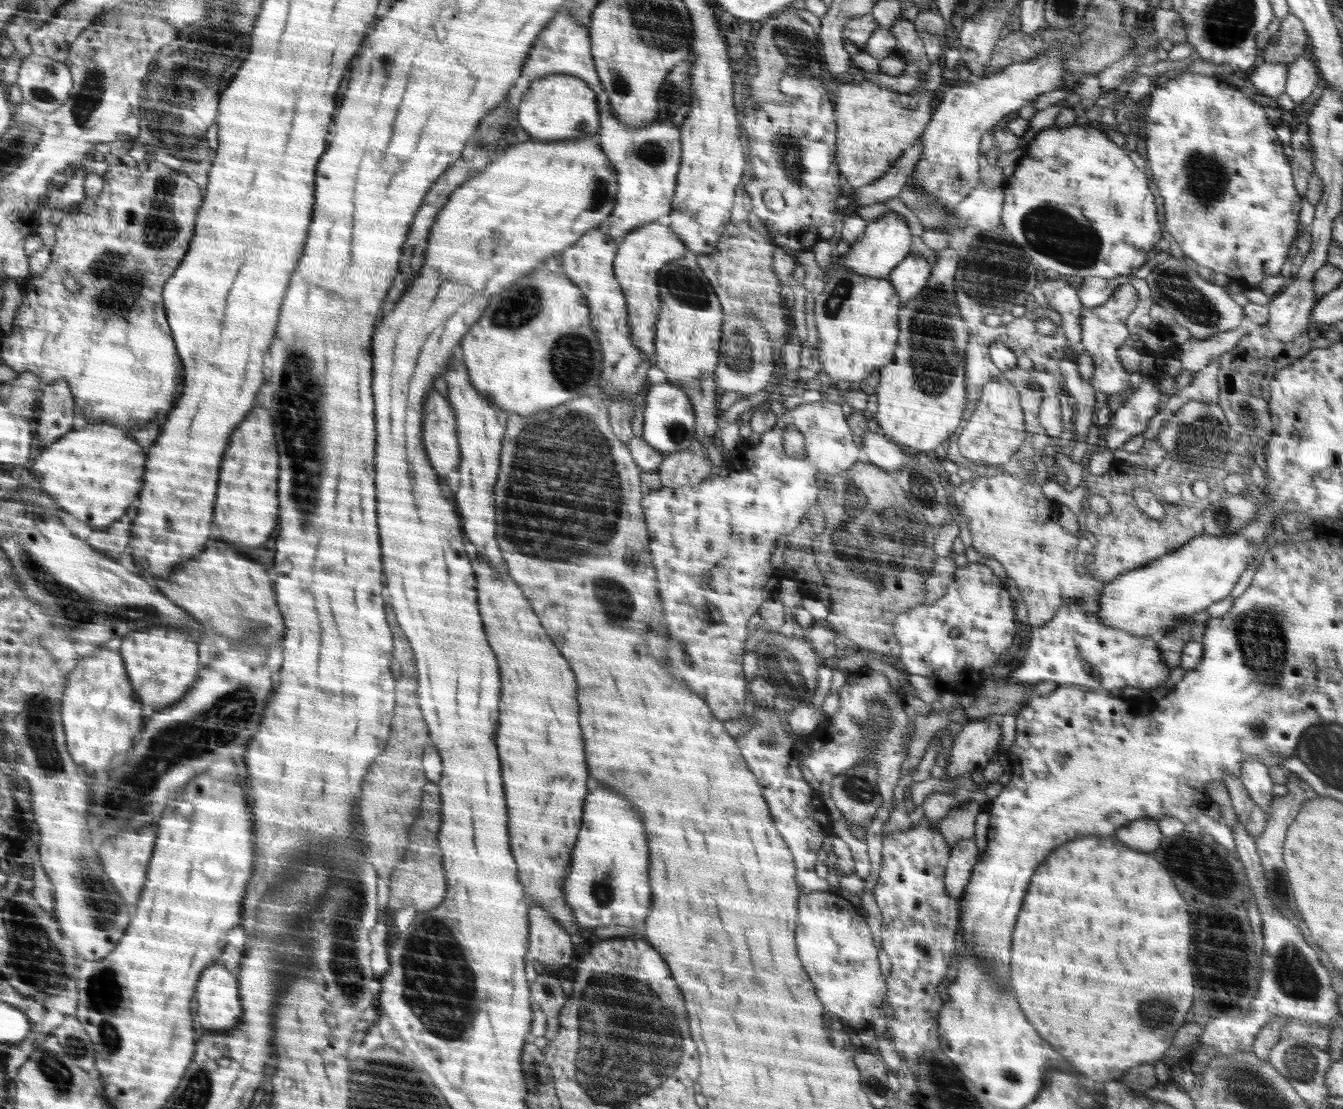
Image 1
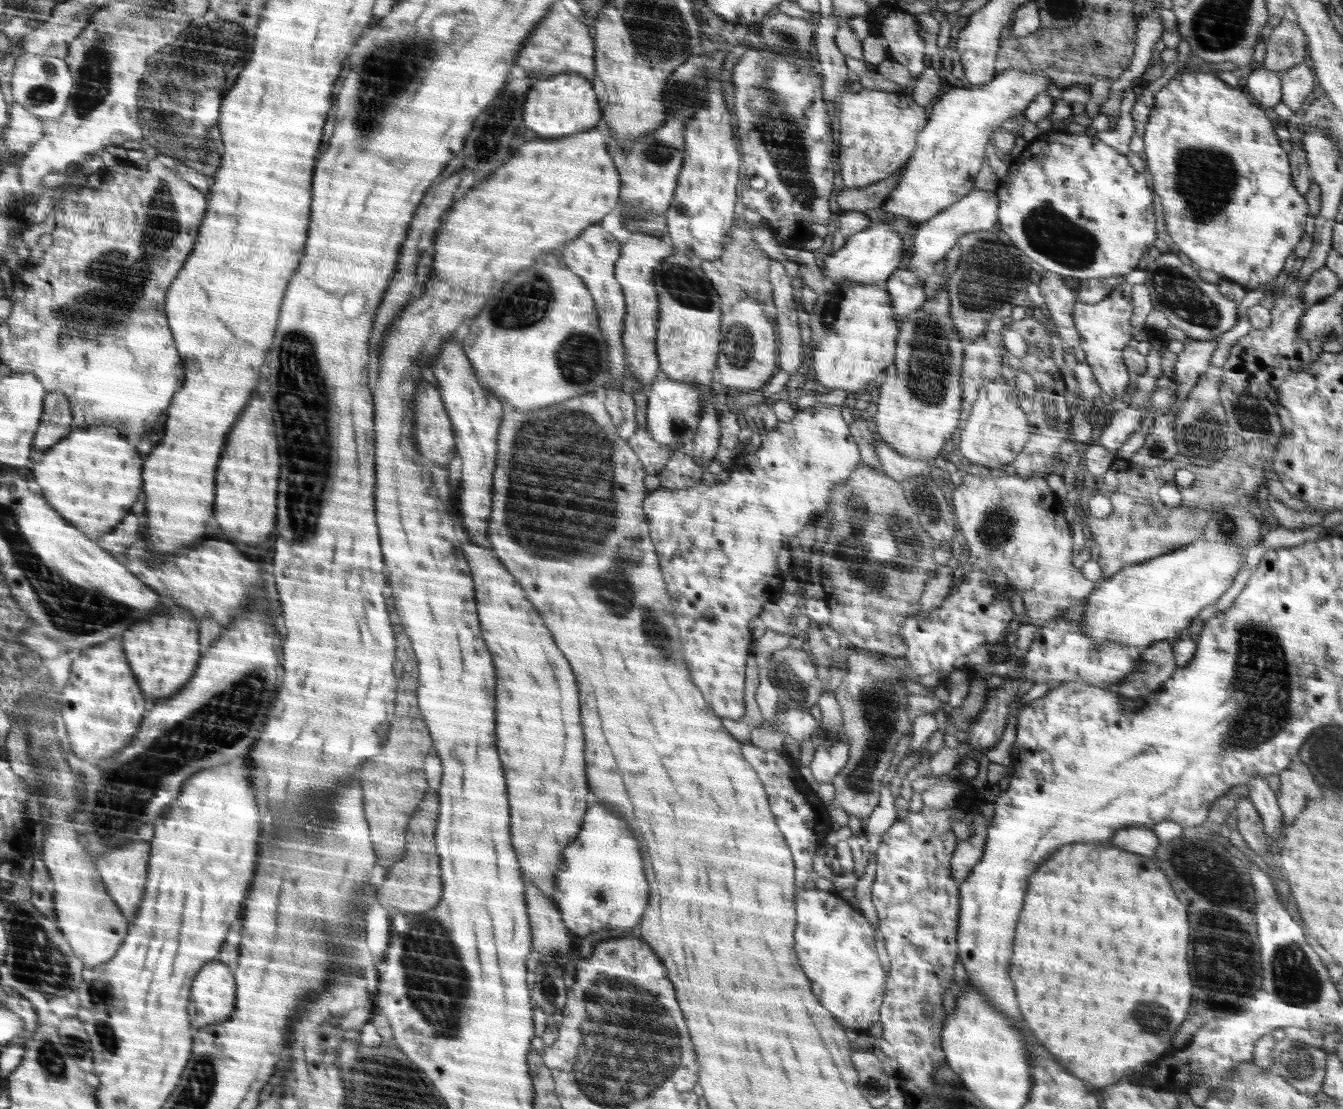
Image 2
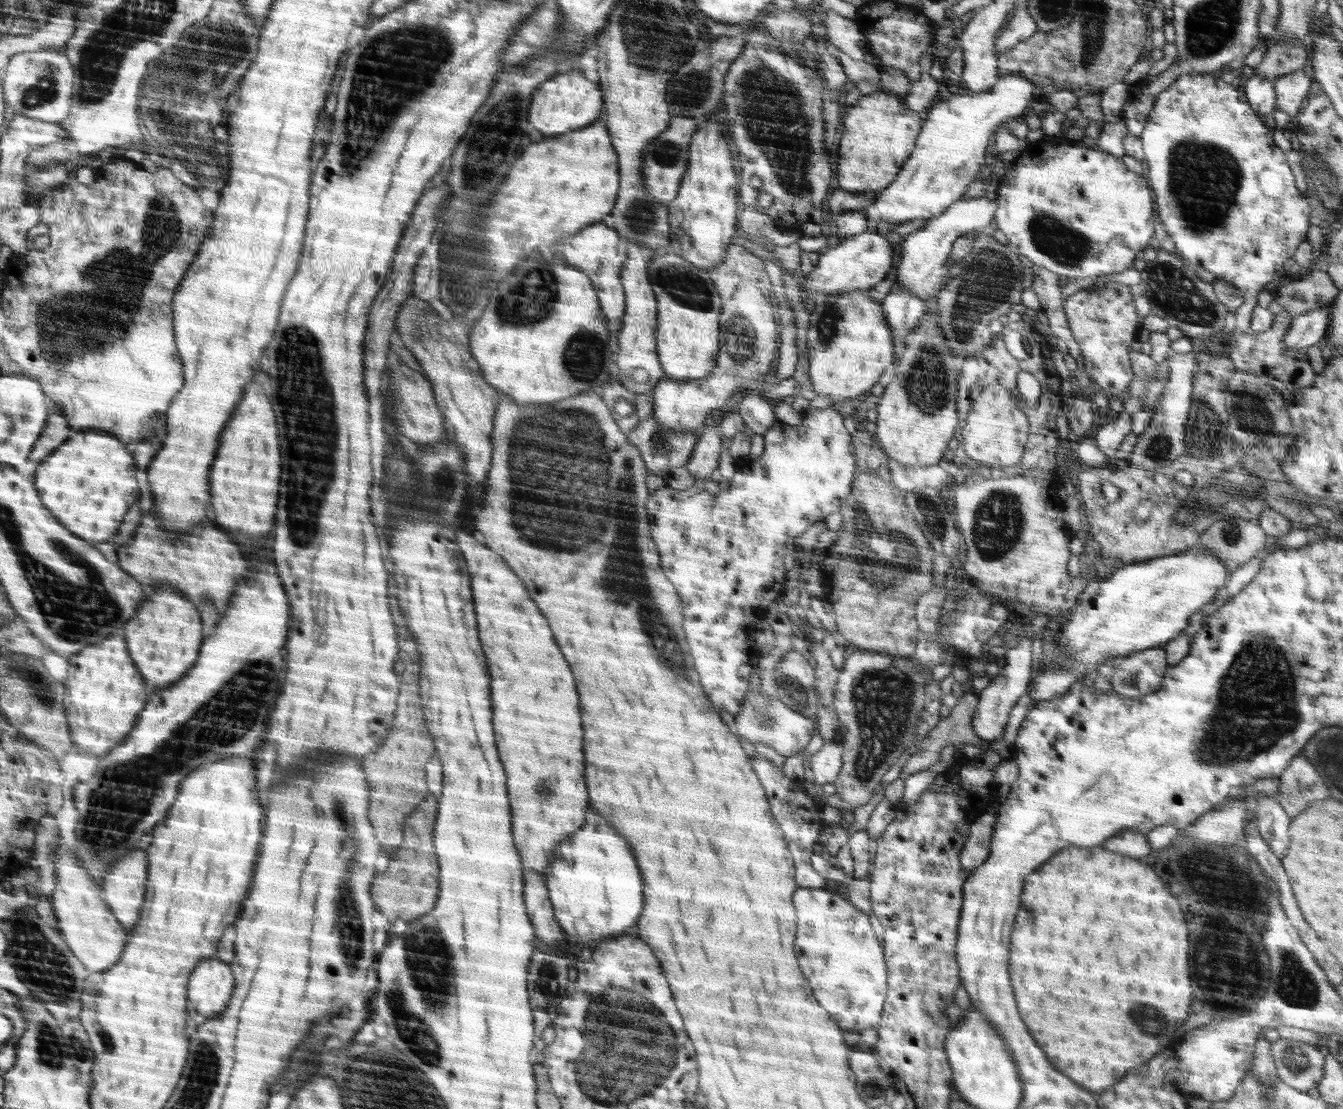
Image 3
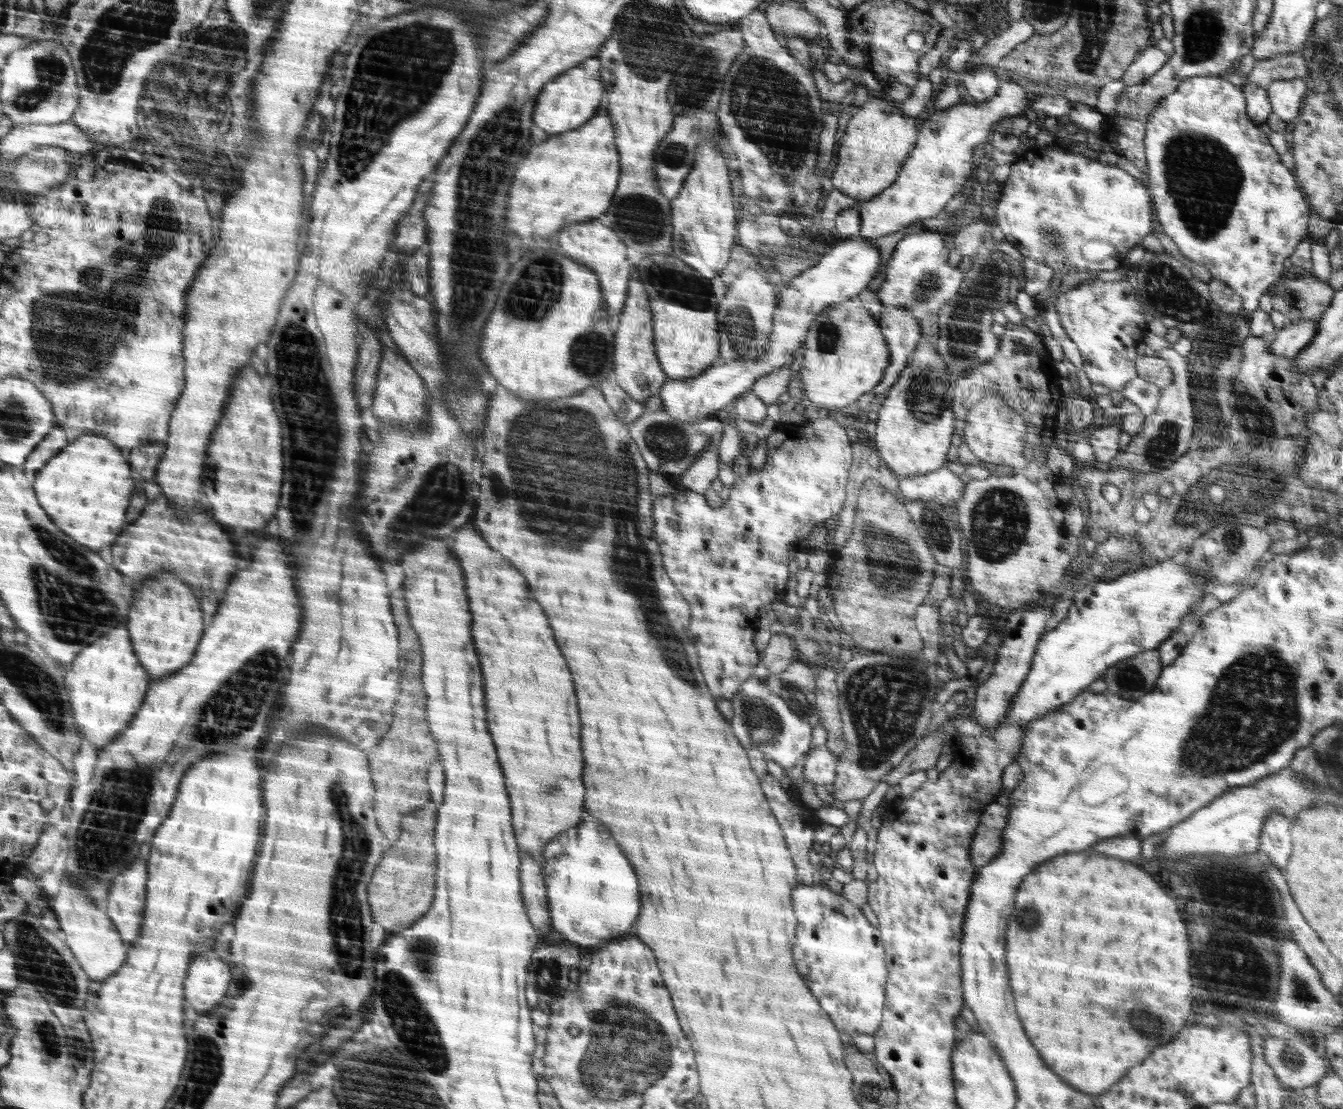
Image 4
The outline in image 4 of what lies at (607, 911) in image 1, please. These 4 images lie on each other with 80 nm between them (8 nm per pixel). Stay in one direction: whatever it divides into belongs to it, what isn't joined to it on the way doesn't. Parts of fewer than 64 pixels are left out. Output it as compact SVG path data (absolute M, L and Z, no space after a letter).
M586 818L582 825L554 838L544 848L541 863L549 898L552 927L564 940L569 940L580 948L598 948L598 944L606 944L608 940L626 936L626 928L636 922L640 910L638 880L628 862L616 844L614 836L596 818Z

